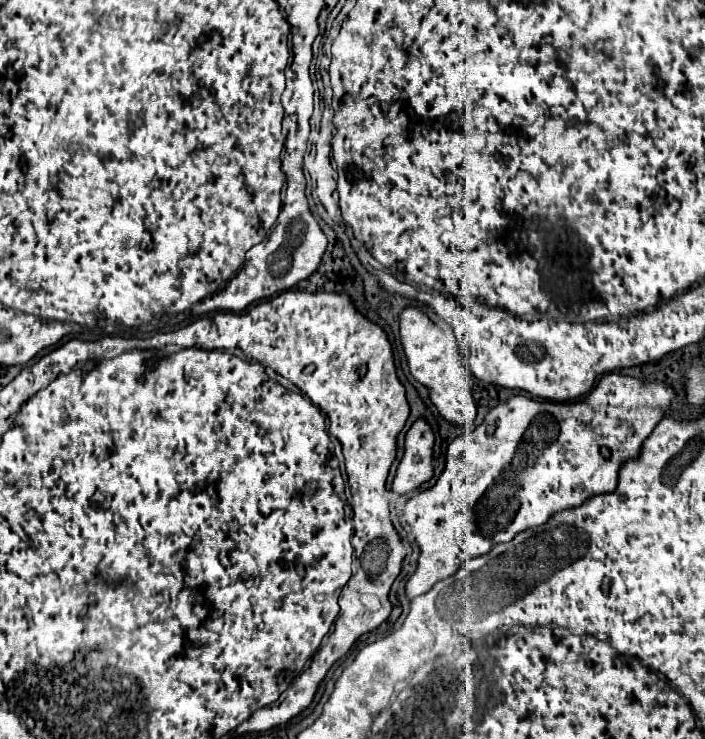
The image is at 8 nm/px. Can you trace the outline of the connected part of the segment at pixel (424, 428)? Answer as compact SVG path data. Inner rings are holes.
M424 417L416 419L406 433L404 457L398 465L392 491L404 495L418 489L422 483L432 479L432 453L434 453L434 433Z

